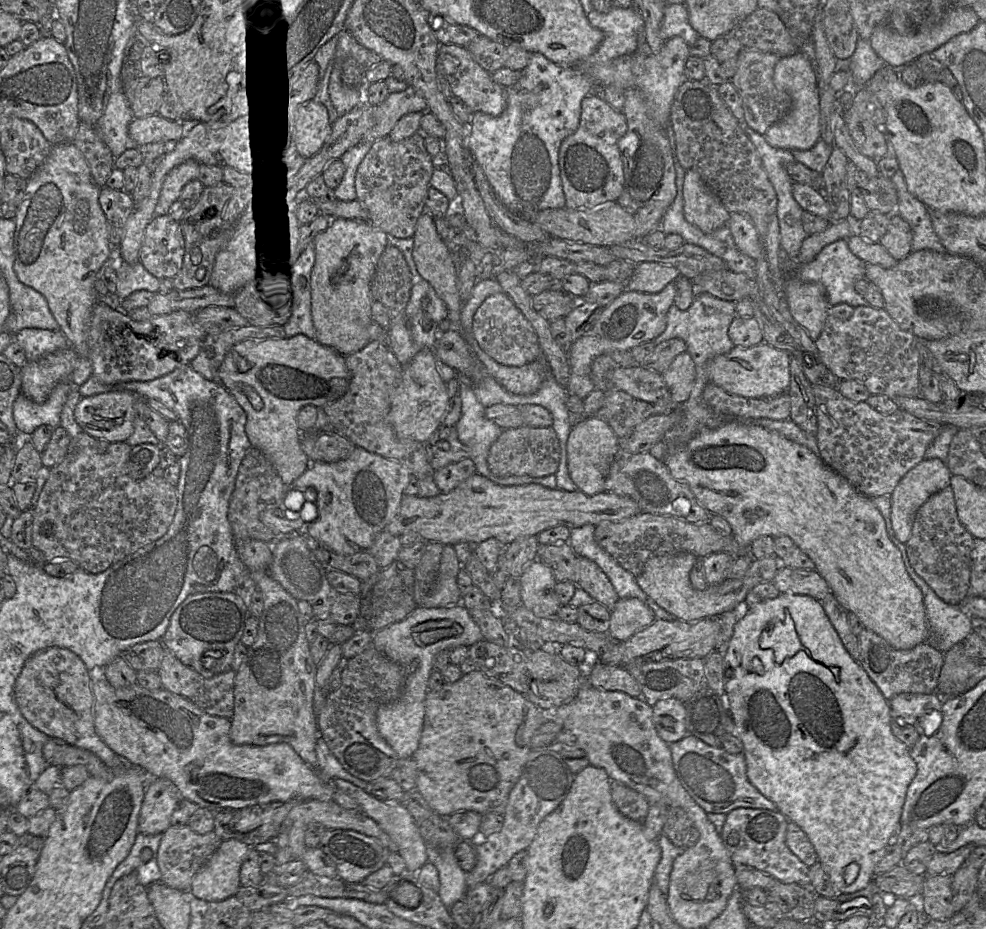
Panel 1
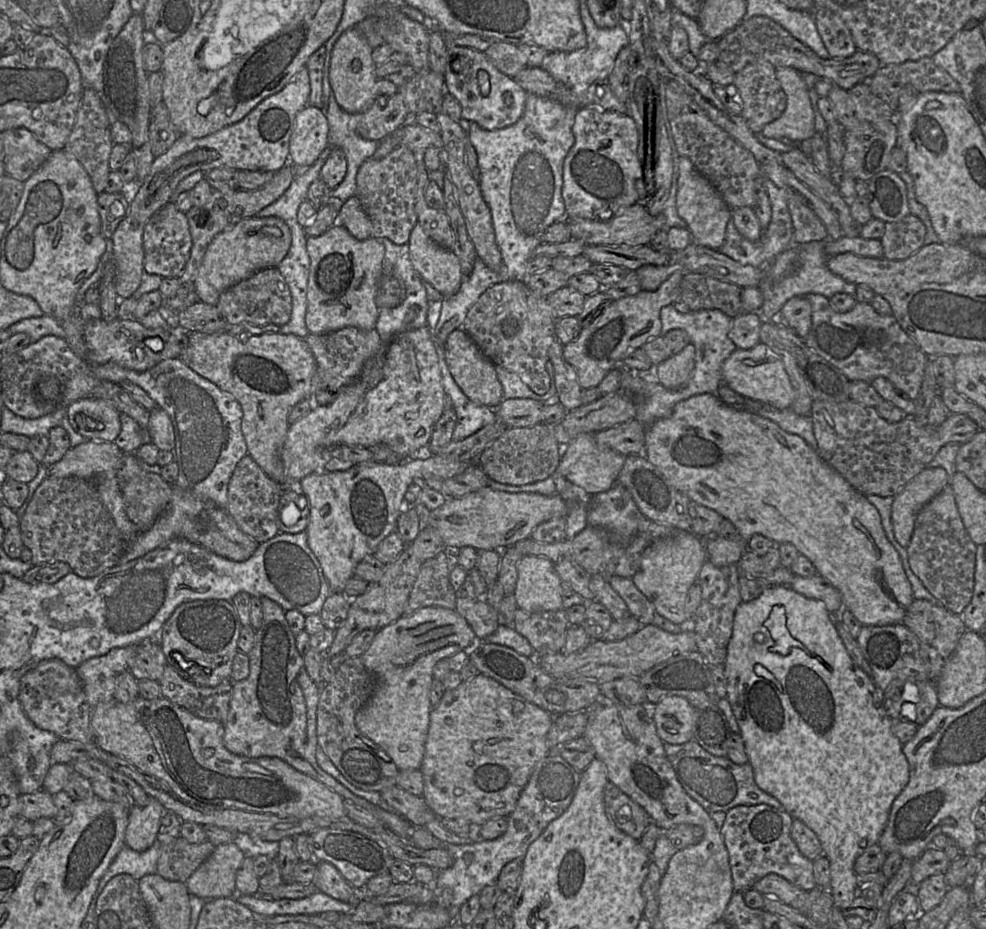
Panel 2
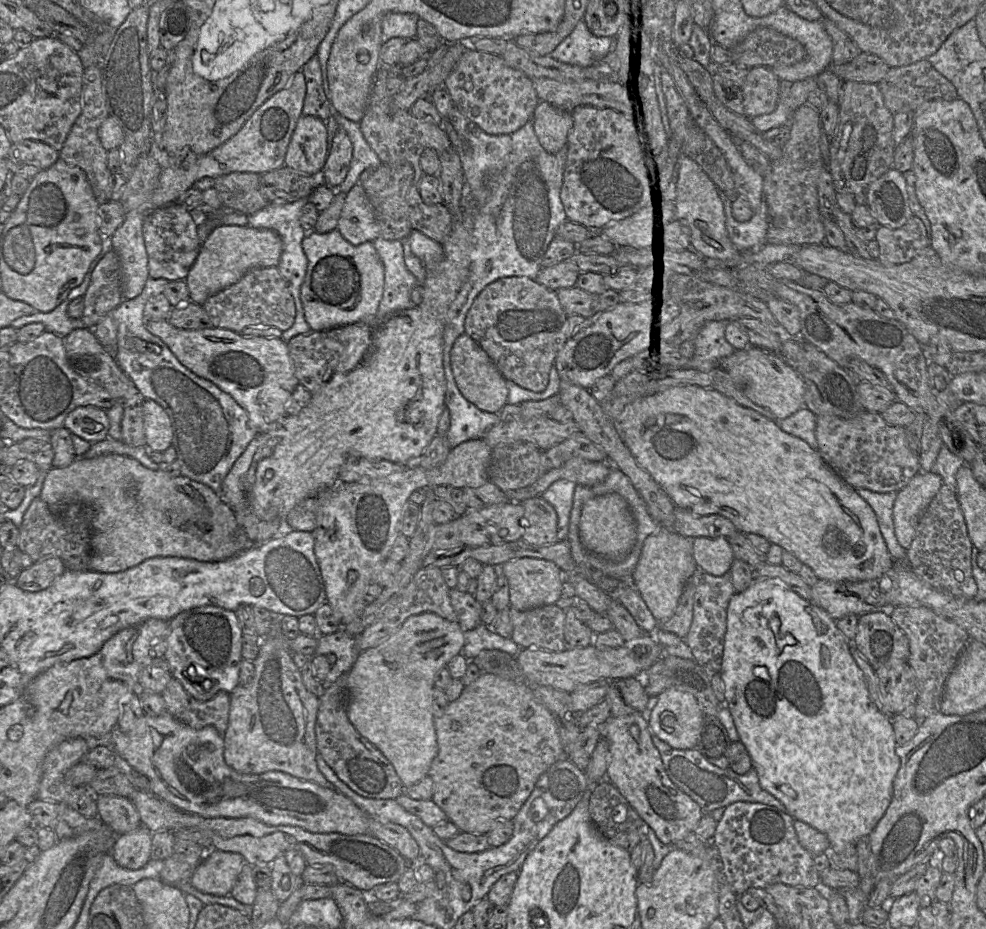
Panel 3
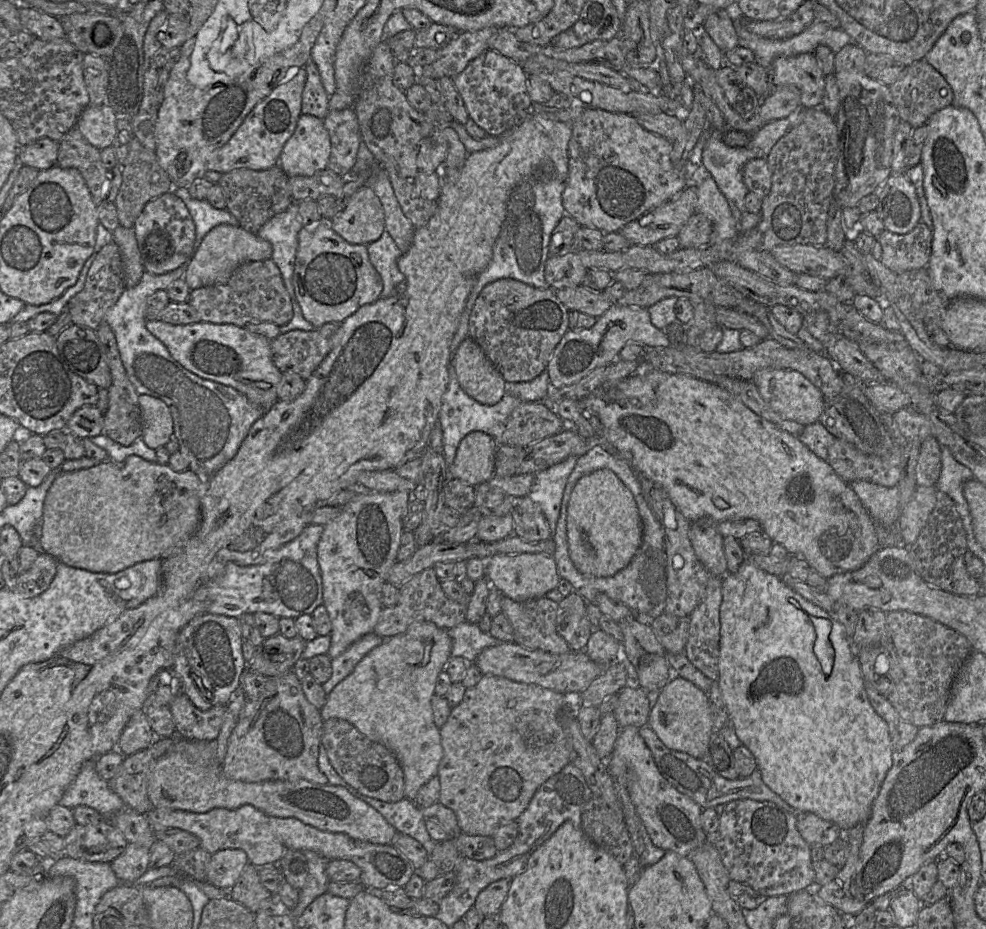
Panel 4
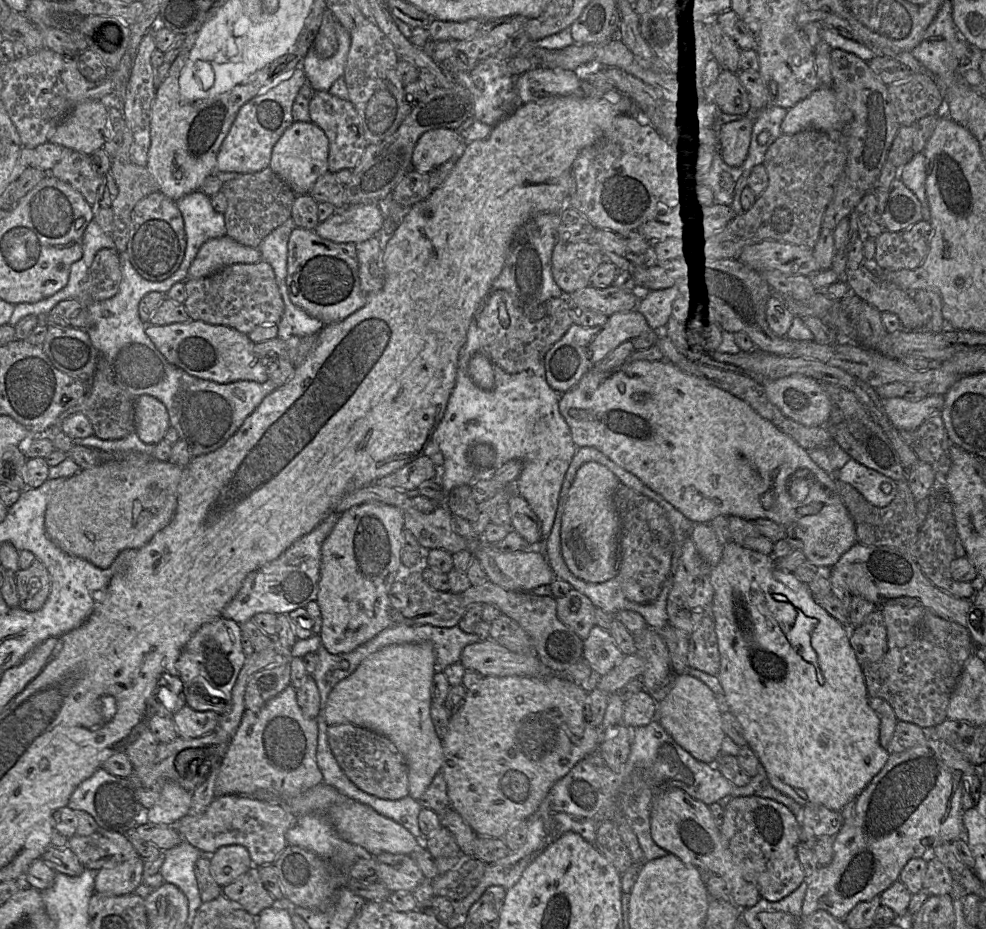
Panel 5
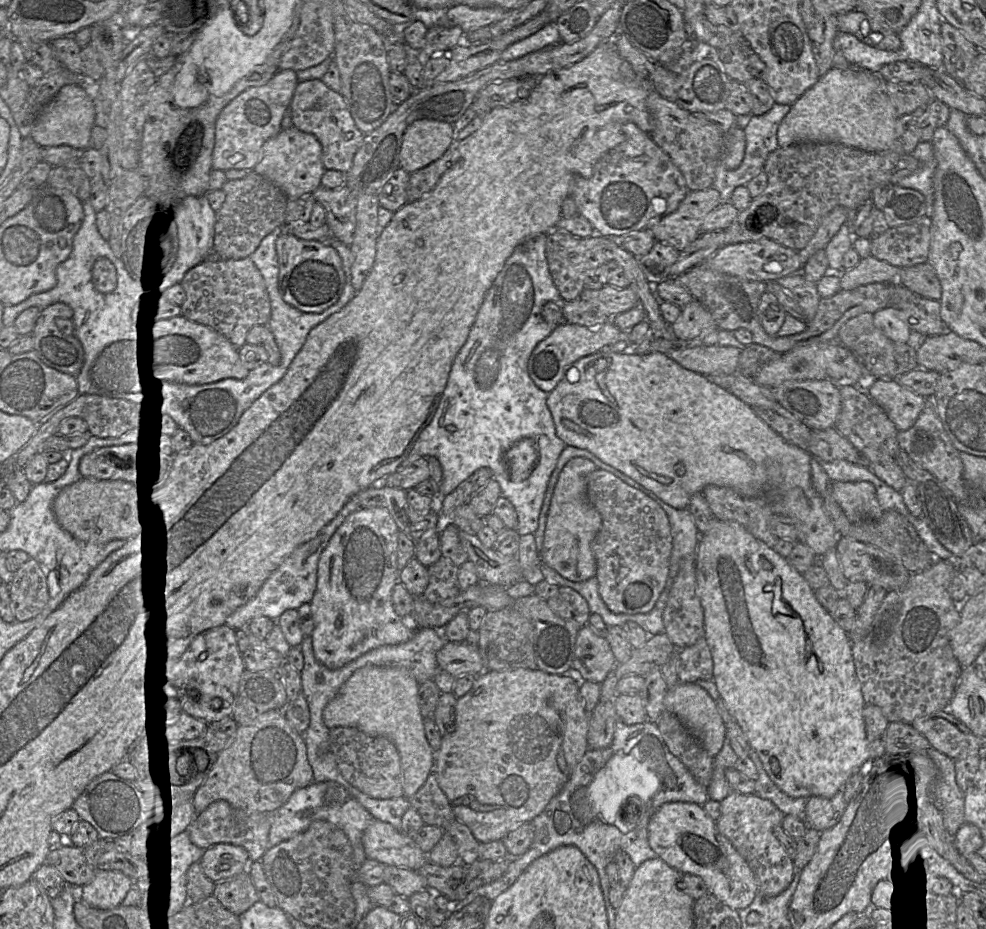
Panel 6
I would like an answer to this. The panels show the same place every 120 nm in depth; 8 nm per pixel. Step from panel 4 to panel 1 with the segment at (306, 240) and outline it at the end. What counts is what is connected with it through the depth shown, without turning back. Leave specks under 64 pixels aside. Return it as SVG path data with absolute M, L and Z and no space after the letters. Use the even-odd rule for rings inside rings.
M336 218L314 241L315 261L311 273L311 313L315 339L335 349L342 355L355 353L370 342L369 325L373 322L371 311L371 282L377 262L387 246L387 234L368 221Z

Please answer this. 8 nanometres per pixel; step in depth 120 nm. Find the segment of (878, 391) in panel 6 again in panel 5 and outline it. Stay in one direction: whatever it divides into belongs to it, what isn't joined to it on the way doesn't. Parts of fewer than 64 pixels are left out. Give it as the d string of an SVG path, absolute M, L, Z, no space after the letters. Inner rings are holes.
M926 395L918 400L895 397L882 400L883 409L897 430L912 432L928 417L941 414L944 395Z

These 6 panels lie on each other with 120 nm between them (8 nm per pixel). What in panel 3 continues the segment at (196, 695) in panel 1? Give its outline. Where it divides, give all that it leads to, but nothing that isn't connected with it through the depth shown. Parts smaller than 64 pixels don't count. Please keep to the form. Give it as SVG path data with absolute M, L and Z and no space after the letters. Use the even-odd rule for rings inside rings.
M172 677L162 692L167 712L194 729L214 726L224 735L229 726L230 693L218 691L211 699L200 701Z

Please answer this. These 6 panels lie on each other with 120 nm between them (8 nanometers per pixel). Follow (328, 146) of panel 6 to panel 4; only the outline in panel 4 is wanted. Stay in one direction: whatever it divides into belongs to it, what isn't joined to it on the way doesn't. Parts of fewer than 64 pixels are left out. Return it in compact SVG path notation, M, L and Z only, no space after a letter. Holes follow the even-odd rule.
M354 107L330 110L323 122L331 141L328 169L339 176L349 177L362 142Z

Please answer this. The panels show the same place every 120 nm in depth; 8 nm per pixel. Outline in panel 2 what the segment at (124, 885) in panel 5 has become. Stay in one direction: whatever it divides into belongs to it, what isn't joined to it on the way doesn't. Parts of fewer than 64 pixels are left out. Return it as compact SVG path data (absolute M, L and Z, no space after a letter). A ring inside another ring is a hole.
M153 799L146 806L132 805L129 824L126 829L125 842L137 852L142 852L157 841L161 818L166 809Z

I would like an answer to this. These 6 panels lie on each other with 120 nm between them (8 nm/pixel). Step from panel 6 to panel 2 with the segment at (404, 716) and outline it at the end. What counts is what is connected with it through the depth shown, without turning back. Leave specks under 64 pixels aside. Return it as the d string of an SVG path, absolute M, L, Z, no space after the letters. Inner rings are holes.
M439 606L423 607L376 631L368 649L361 655L375 680L367 703L356 713L359 731L383 749L399 770L420 769L430 724L430 689L433 669L441 659L469 649L477 637L456 610Z

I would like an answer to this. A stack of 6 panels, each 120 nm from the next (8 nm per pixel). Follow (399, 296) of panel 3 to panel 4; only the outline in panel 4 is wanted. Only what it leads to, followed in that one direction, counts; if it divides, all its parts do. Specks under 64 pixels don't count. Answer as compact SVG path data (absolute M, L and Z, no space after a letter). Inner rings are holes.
M386 230L378 240L368 244L367 248L370 262L383 282L381 297L393 296L398 292L398 286L405 281L397 265L403 253Z

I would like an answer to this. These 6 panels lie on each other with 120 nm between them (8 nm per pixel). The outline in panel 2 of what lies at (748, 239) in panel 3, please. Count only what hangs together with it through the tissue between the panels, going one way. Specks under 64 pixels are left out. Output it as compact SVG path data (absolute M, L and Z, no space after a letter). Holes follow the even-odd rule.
M763 176L762 183L768 192L772 206L772 218L767 229L762 232L758 241L752 242L739 233L731 217L726 227L725 242L718 250L743 265L751 265L758 268L764 268L766 263L769 263L778 254L793 245L793 222L787 203L788 195L783 189L777 187L771 180Z

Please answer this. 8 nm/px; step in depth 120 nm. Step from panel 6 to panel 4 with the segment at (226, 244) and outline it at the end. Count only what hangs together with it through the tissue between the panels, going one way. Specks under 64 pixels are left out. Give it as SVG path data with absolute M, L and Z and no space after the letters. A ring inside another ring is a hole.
M278 165L268 170L234 170L223 174L217 184L223 191L226 210L237 219L239 227L253 234L293 203L289 177Z

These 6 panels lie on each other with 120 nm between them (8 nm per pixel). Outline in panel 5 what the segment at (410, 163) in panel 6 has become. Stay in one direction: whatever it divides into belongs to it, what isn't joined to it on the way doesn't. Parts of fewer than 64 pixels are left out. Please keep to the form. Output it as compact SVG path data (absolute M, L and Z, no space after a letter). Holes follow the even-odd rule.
M439 128L425 132L418 139L412 154L412 169L430 173L455 159L464 146L459 130Z

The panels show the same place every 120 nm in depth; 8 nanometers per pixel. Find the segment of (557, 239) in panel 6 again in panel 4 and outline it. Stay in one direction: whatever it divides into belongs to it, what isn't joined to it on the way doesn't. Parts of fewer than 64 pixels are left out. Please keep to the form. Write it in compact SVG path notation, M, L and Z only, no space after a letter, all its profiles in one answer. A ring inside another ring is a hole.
M579 250L559 256L550 256L545 264L544 276L550 288L560 290L581 286L588 269L583 265Z

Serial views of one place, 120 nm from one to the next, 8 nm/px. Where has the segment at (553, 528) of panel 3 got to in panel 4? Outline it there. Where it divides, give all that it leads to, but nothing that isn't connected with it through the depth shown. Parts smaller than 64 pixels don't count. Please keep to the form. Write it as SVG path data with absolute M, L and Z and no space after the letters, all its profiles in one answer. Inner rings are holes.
M527 496L513 497L511 514L514 532L527 542L551 539L549 523L538 504Z

